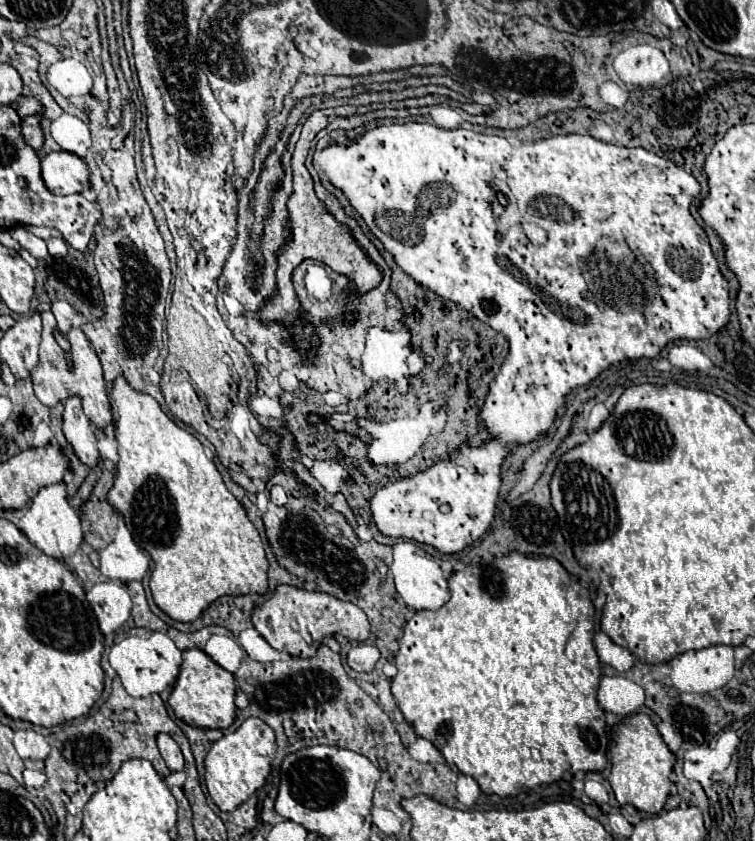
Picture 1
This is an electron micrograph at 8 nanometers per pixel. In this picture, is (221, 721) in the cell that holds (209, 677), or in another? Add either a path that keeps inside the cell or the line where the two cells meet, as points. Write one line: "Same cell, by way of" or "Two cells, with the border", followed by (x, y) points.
Same cell, by way of (226, 720)

